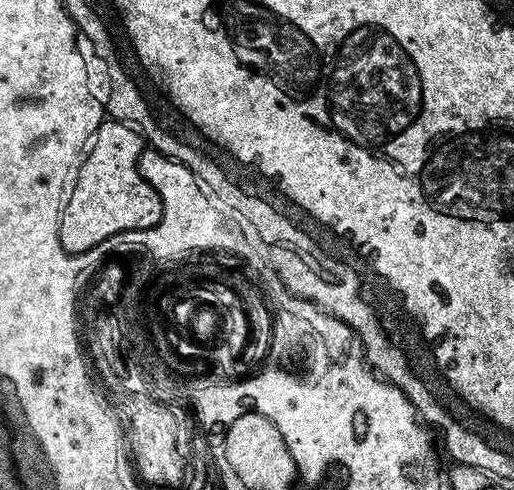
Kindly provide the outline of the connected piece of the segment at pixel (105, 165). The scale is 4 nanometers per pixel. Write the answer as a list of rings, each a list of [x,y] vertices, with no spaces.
[[[105,121],[99,125],[98,131],[86,152],[78,174],[68,191],[64,203],[62,224],[58,230],[58,240],[67,256],[84,254],[96,245],[100,245],[113,234],[132,230],[148,230],[161,220],[162,198],[156,189],[138,171],[138,159],[144,150],[144,139],[131,124],[117,121]]]

